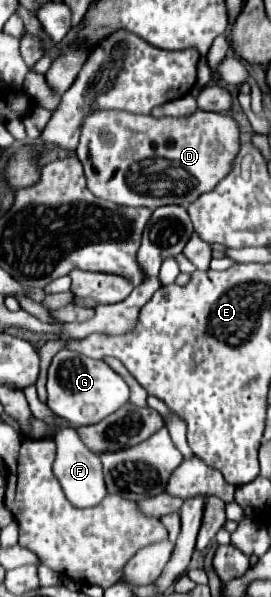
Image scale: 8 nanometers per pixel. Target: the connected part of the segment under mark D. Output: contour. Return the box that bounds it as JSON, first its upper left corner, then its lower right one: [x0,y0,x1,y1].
[75,109,239,209]

